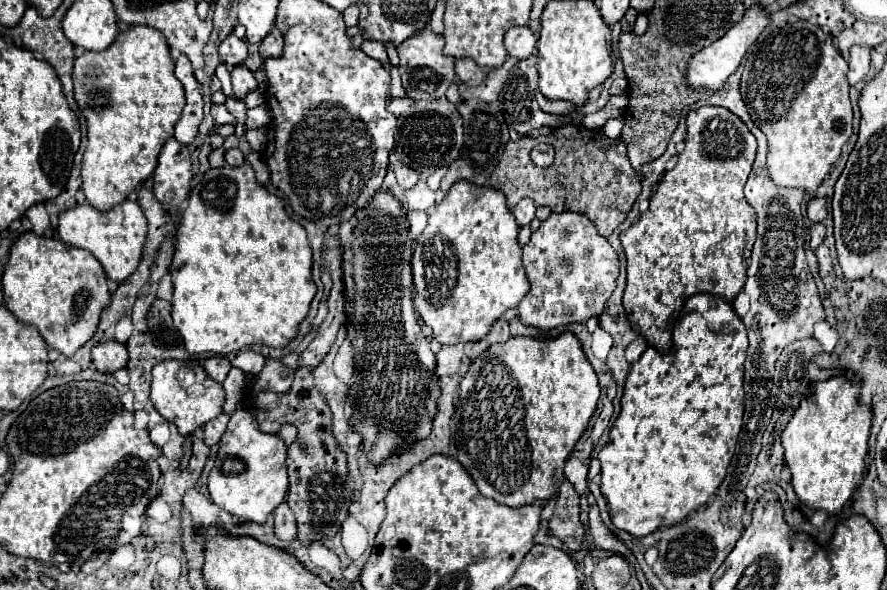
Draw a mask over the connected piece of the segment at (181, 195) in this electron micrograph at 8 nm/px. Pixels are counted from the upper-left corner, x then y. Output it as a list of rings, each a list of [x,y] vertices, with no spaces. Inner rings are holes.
[[[170,138],[160,156],[158,156],[158,166],[154,170],[154,196],[158,198],[160,204],[168,206],[178,206],[180,202],[186,200],[188,190],[190,190],[190,154],[184,144],[180,144],[176,138]]]

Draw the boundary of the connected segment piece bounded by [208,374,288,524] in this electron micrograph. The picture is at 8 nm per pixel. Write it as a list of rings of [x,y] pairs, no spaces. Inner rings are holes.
[[[246,374],[242,390],[240,390],[240,400],[236,404],[236,410],[228,422],[226,434],[220,438],[220,448],[218,448],[218,462],[226,458],[236,458],[244,464],[244,472],[226,472],[222,470],[222,464],[214,464],[208,476],[208,490],[212,496],[212,502],[220,506],[222,510],[230,512],[232,516],[240,518],[242,522],[256,522],[264,524],[266,518],[274,512],[274,508],[284,500],[286,490],[288,490],[288,474],[286,474],[286,446],[276,434],[266,434],[258,428],[258,422],[254,416],[246,414],[244,408],[244,398],[242,392],[246,390],[248,382],[252,382],[254,376]]]

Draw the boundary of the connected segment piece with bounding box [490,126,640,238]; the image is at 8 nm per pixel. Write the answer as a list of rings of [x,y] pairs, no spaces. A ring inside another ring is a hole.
[[[578,126],[558,128],[550,136],[522,136],[518,142],[508,142],[504,154],[490,176],[490,186],[506,194],[508,208],[522,198],[532,198],[536,206],[550,206],[552,212],[580,212],[592,220],[602,236],[610,236],[616,226],[624,222],[628,210],[640,194],[640,174],[630,166],[626,158],[626,146],[618,140],[608,140],[602,130],[596,130],[596,138],[588,132],[578,134]],[[538,142],[548,142],[556,148],[552,166],[538,168],[530,160],[530,150]]]

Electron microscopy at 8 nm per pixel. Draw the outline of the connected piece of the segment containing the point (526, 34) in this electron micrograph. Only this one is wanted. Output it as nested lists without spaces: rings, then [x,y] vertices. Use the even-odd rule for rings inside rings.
[[[528,26],[510,28],[504,36],[504,46],[508,50],[508,56],[514,56],[518,60],[530,58],[536,48],[536,36]]]

